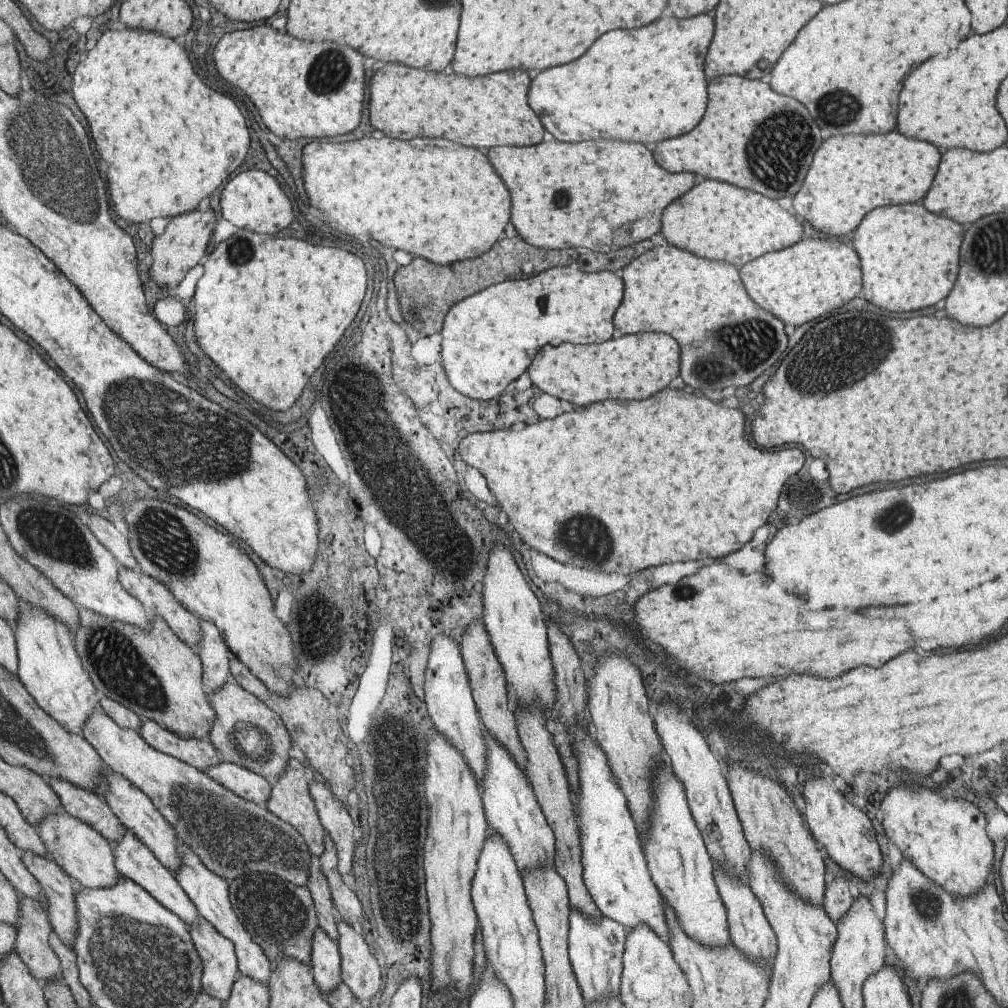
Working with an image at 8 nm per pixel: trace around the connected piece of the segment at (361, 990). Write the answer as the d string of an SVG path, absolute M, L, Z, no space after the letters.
M341 917L336 923L337 945L341 956L341 980L350 987L358 1001L368 1003L380 986L382 974L366 940Z

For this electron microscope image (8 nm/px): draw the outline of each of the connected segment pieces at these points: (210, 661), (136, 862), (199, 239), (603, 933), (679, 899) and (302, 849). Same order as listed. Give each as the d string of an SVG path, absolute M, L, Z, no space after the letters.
M202 618L200 620L202 640L197 644L198 656L202 658L206 670L206 676L202 678L204 686L208 688L206 692L212 694L231 677L229 661L231 652L216 625Z
M126 829L126 836L116 844L112 844L114 864L122 876L129 878L142 885L153 897L161 902L170 912L177 913L186 924L202 923L195 904L190 900L188 893L181 887L176 875L165 867L154 856L153 851L129 829Z
M210 208L207 212L198 210L188 214L172 217L164 232L153 238L151 246L152 264L149 265L150 278L158 286L170 292L186 278L186 275L197 266L206 254L208 244L211 244L212 228L214 228L214 211Z
M571 911L568 938L569 959L586 1004L606 1001L611 996L619 996L621 979L624 975L626 942L628 942L628 929L625 925L604 916L599 923L592 922L584 913Z
M664 764L654 776L655 802L649 820L649 830L645 833L645 859L648 861L652 879L661 891L661 895L675 910L680 926L688 936L696 942L712 949L722 949L732 944L729 935L728 909L721 899L720 889L717 887L716 869L714 860L705 847L705 841L696 821L693 819L692 810L686 796L684 785L677 779L670 769L664 768Z
M98 707L93 712L81 735L93 745L108 769L123 774L132 784L142 789L146 796L153 799L158 812L161 812L165 820L176 830L176 838L182 844L191 846L191 849L201 857L206 868L229 882L248 874L272 873L299 887L306 887L305 884L308 883L310 876L309 864L312 854L297 829L283 821L281 817L270 813L266 806L257 805L238 796L237 793L218 784L204 771L194 768L186 761L158 752L158 749L151 746L140 732L120 727L102 710L102 707Z

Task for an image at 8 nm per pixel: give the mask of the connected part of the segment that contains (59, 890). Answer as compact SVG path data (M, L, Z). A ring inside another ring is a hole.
M21 851L21 859L45 892L44 899L50 905L49 915L55 934L73 948L78 932L75 882L50 856Z

